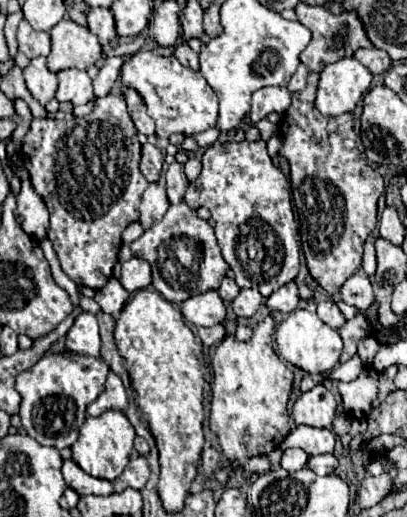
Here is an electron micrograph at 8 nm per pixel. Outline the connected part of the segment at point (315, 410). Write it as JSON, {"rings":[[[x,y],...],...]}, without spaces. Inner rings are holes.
{"rings":[[[316,384],[312,390],[298,396],[292,408],[292,418],[296,424],[306,424],[314,428],[332,428],[336,414],[336,400],[330,390]]]}

